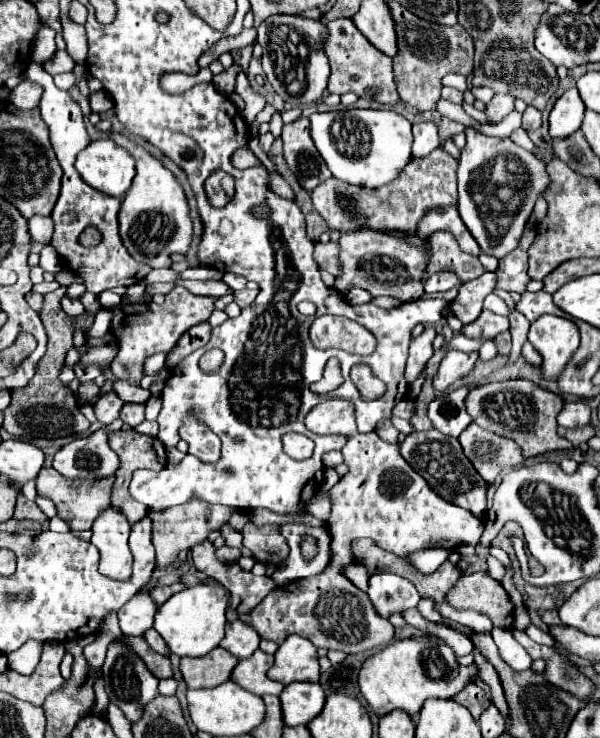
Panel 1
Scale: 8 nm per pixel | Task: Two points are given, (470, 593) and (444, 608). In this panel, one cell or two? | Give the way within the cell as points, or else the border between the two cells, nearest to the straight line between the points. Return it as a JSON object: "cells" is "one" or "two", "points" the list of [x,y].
{"cells":"two","points":[[445,601],[447,601],[453,608],[456,608],[457,610],[475,611],[481,614],[486,614],[491,619],[491,622],[493,623],[494,627]]}

